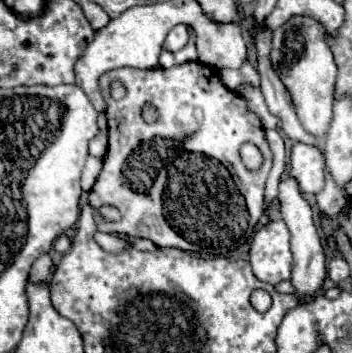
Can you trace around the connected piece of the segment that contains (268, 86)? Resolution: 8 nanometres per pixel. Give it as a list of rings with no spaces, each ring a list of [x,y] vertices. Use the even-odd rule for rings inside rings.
[[[265,30],[257,36],[257,58],[259,58],[257,68],[261,72],[261,92],[269,112],[281,120],[281,126],[291,140],[317,144],[317,138],[313,138],[309,132],[303,130],[293,106],[287,102],[283,82],[277,78],[277,74],[269,66],[269,50],[271,50],[271,32]]]

